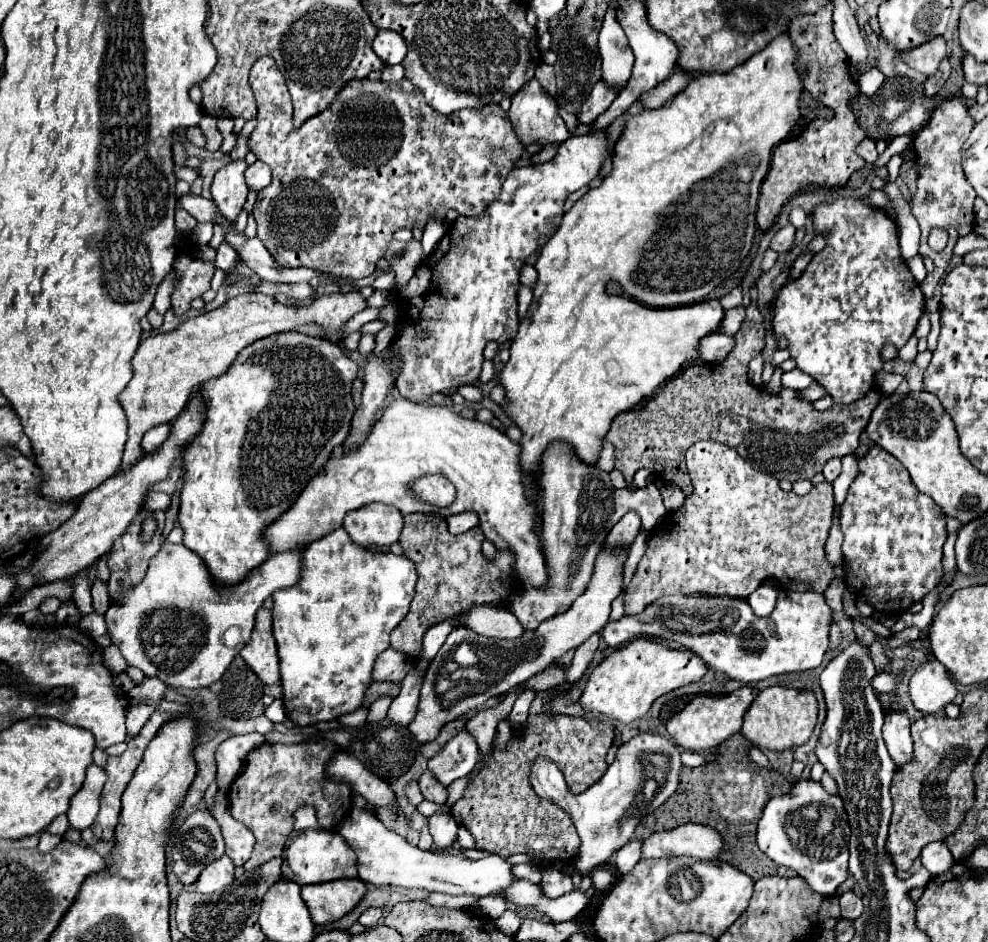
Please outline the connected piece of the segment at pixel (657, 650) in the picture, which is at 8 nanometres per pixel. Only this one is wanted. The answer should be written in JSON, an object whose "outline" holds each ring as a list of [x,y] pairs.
{"outline":[[[636,639],[630,641],[628,647],[616,649],[590,673],[586,689],[582,693],[582,707],[586,711],[604,713],[620,723],[632,723],[644,717],[660,695],[700,681],[706,671],[708,665],[686,647],[670,649],[662,641]]]}

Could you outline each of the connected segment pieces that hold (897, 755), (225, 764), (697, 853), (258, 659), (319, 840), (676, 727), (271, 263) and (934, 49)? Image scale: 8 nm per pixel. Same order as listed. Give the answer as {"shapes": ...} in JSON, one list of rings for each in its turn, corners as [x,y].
{"shapes":[[[[892,707],[892,711],[886,711],[882,735],[888,747],[890,757],[898,767],[906,765],[912,759],[912,739],[910,739],[910,717],[906,709]]],[[[260,733],[236,735],[236,737],[222,741],[216,749],[216,765],[218,765],[216,783],[218,783],[218,787],[228,787],[242,771],[244,755],[248,755],[248,751],[260,747],[262,743],[264,743],[264,735],[260,735]]],[[[682,825],[672,831],[652,833],[644,841],[642,859],[688,855],[700,861],[714,861],[722,849],[722,837],[704,825]]],[[[260,607],[256,613],[256,625],[250,641],[240,651],[244,661],[256,671],[264,685],[272,685],[280,679],[280,665],[276,655],[276,641],[272,639],[270,609]]],[[[306,829],[300,835],[294,835],[298,839],[290,841],[288,849],[284,851],[284,865],[282,875],[286,879],[294,879],[298,885],[312,885],[312,883],[326,883],[342,877],[356,877],[356,855],[344,843],[344,837],[340,833],[324,831],[324,829]]],[[[740,687],[728,695],[720,695],[720,697],[712,697],[712,695],[696,695],[684,711],[680,711],[678,715],[674,715],[666,729],[670,733],[670,737],[674,739],[676,745],[690,749],[690,751],[706,751],[706,749],[714,749],[718,747],[722,741],[726,741],[728,737],[732,737],[734,733],[740,733],[742,729],[742,717],[748,711],[750,703],[756,699],[758,689],[754,687]]],[[[232,225],[226,229],[226,239],[234,245],[241,261],[251,270],[256,271],[259,277],[270,283],[298,283],[298,281],[310,281],[314,277],[326,281],[330,277],[324,277],[318,271],[298,267],[298,269],[284,269],[278,267],[268,249],[262,245],[262,241],[256,239],[246,239],[244,235],[236,235],[232,231]]],[[[942,35],[936,39],[930,39],[928,43],[922,43],[920,47],[912,47],[912,51],[904,51],[904,55],[898,55],[908,67],[918,69],[926,77],[934,75],[938,71],[940,61],[946,57],[946,41]]]]}

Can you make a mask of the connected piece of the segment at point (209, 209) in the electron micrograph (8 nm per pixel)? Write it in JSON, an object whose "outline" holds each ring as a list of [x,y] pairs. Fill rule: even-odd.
{"outline":[[[188,193],[188,195],[180,197],[178,203],[180,203],[198,223],[206,223],[206,221],[212,221],[212,223],[214,223],[214,217],[212,217],[214,211],[216,211],[214,201],[208,201],[208,199],[204,199],[202,195]]]}

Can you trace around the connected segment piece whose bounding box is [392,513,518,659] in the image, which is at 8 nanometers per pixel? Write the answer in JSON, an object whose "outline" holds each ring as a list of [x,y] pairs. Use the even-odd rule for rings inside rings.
{"outline":[[[406,515],[404,529],[398,543],[404,549],[418,573],[416,595],[410,605],[406,619],[392,631],[392,649],[408,655],[408,659],[420,659],[424,633],[446,619],[458,619],[462,613],[468,613],[472,605],[500,605],[504,607],[514,591],[514,555],[510,551],[496,551],[496,557],[490,561],[482,555],[484,533],[480,527],[474,527],[468,533],[452,535],[448,533],[446,521],[434,515]]]}

